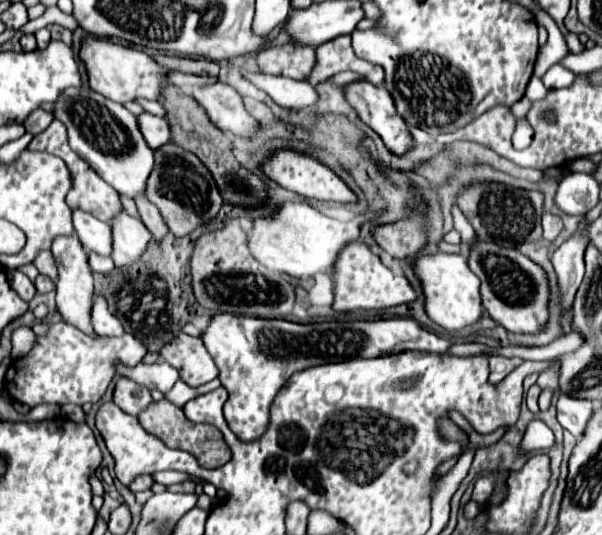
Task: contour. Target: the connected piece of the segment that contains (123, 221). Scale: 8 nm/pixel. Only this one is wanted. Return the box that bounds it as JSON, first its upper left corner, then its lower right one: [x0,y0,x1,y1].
[111,211,151,267]

